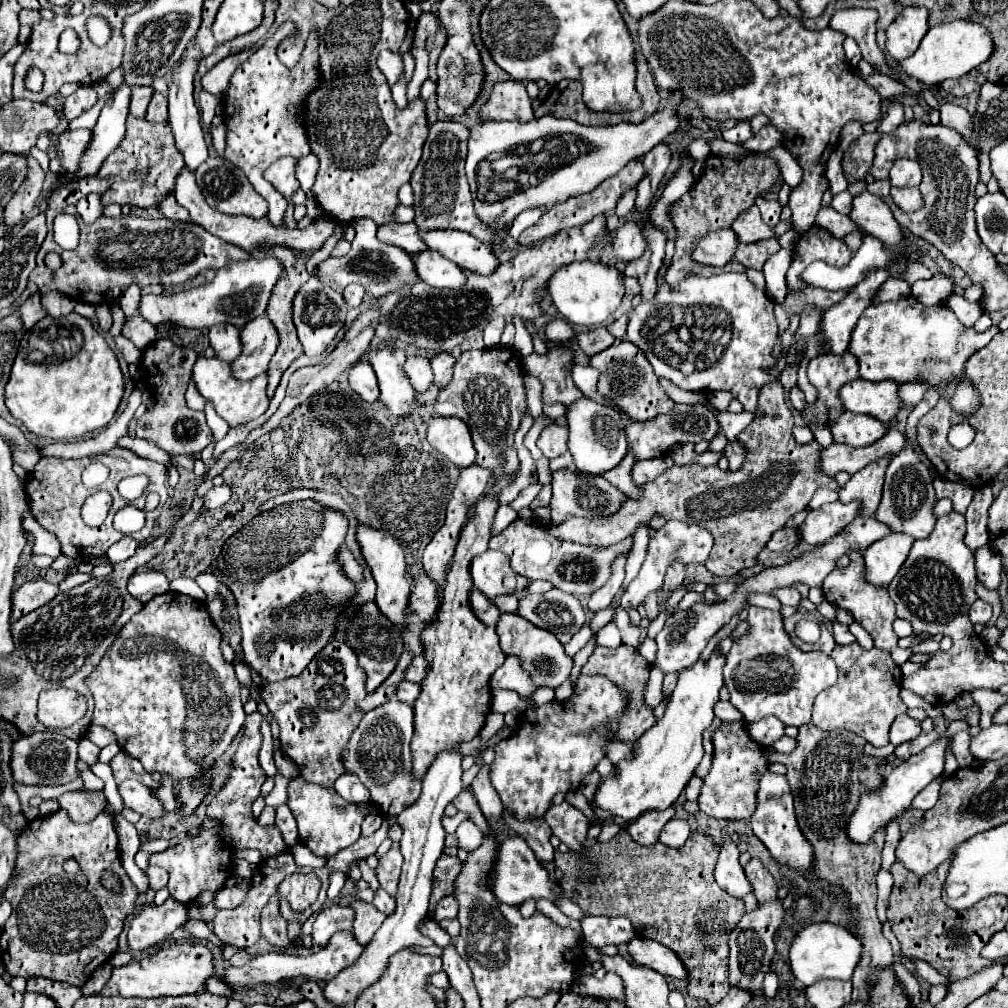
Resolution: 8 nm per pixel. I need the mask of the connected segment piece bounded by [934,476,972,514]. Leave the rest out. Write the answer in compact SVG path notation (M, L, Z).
M940 476L934 480L934 488L936 488L936 494L938 498L946 496L952 500L954 504L954 510L964 514L970 500L972 500L972 488L970 486L964 486L960 482L950 482L950 480L942 480Z

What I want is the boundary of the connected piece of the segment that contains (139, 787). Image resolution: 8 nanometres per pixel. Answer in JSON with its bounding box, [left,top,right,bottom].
[118,780,164,818]

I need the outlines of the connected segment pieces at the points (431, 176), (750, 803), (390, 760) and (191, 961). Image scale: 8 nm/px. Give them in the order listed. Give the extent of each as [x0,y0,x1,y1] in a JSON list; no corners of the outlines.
[[410,120,494,244],[698,722,768,820],[342,700,420,816],[102,944,214,998]]

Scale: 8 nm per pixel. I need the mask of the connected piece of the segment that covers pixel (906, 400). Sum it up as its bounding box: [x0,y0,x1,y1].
[898,382,926,408]

